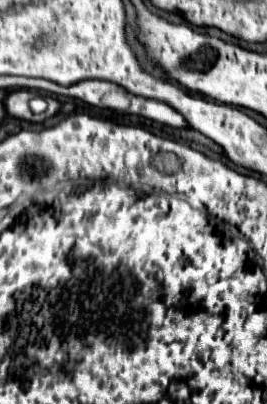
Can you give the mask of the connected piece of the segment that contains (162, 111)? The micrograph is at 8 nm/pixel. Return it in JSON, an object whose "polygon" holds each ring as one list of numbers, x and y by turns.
{"polygon":[[129,95,129,99,131,99,129,113,141,115,141,117,153,119,157,123,177,127,177,129,187,127,187,121,183,119,183,115,177,113,175,109,171,109,167,103,161,103,155,99,145,99,145,97,135,97,135,95]]}

